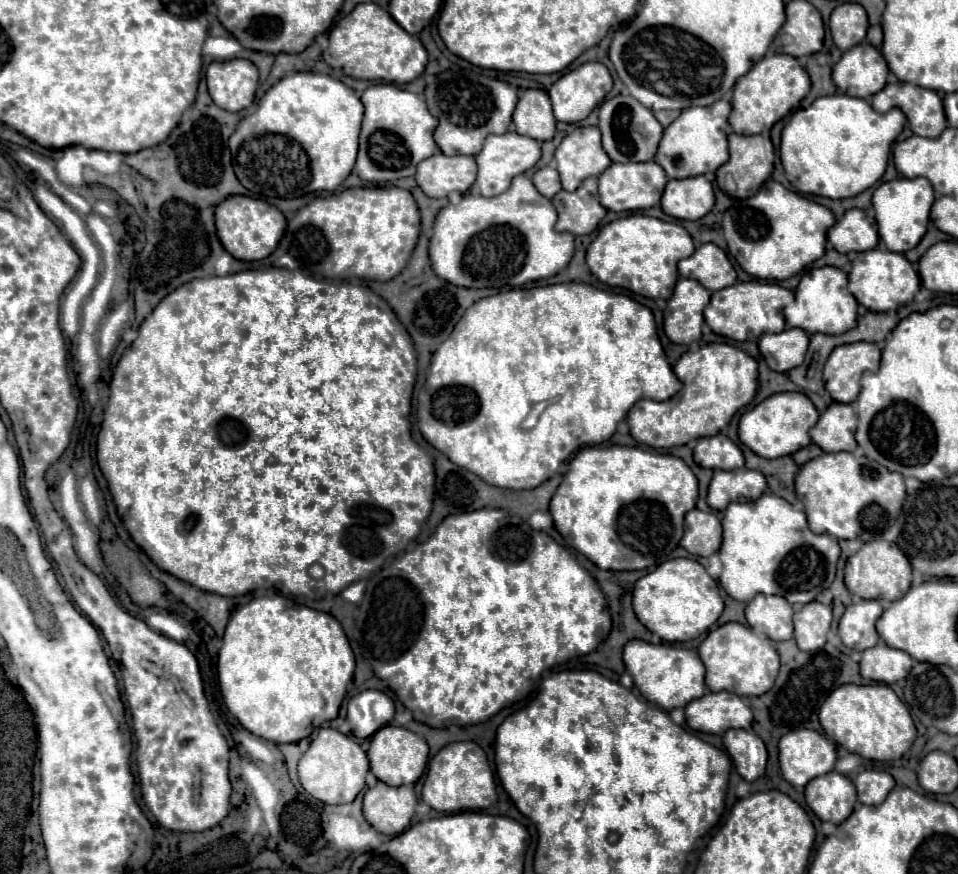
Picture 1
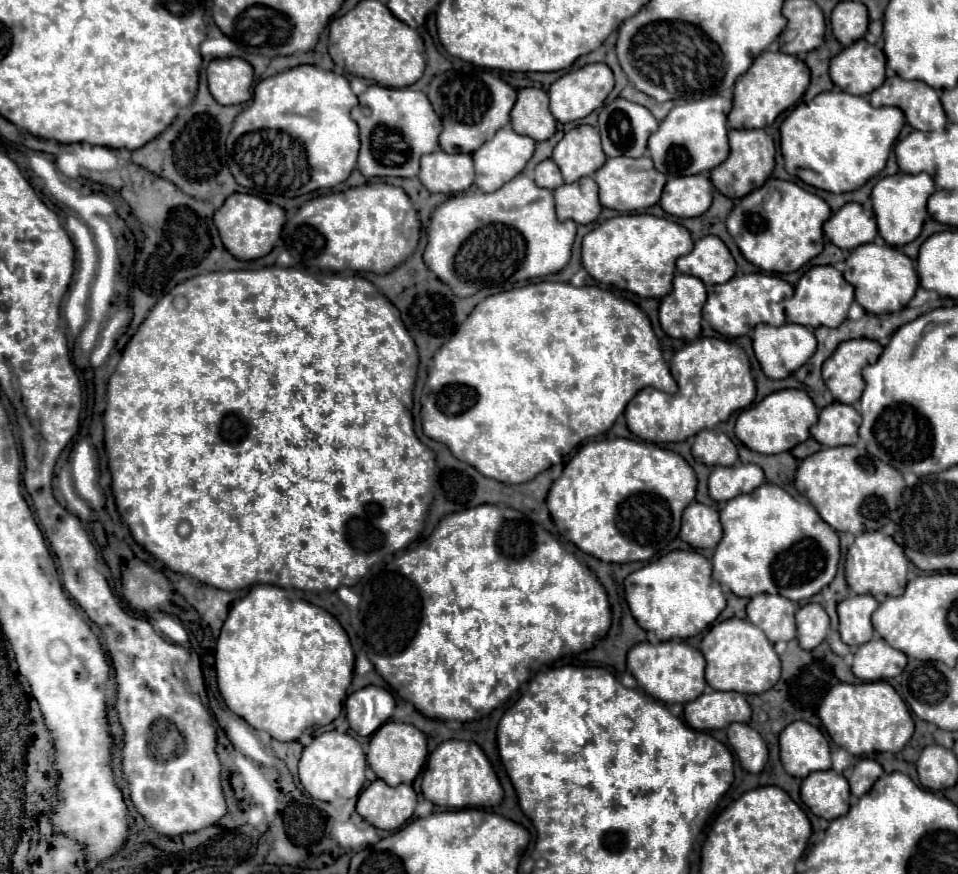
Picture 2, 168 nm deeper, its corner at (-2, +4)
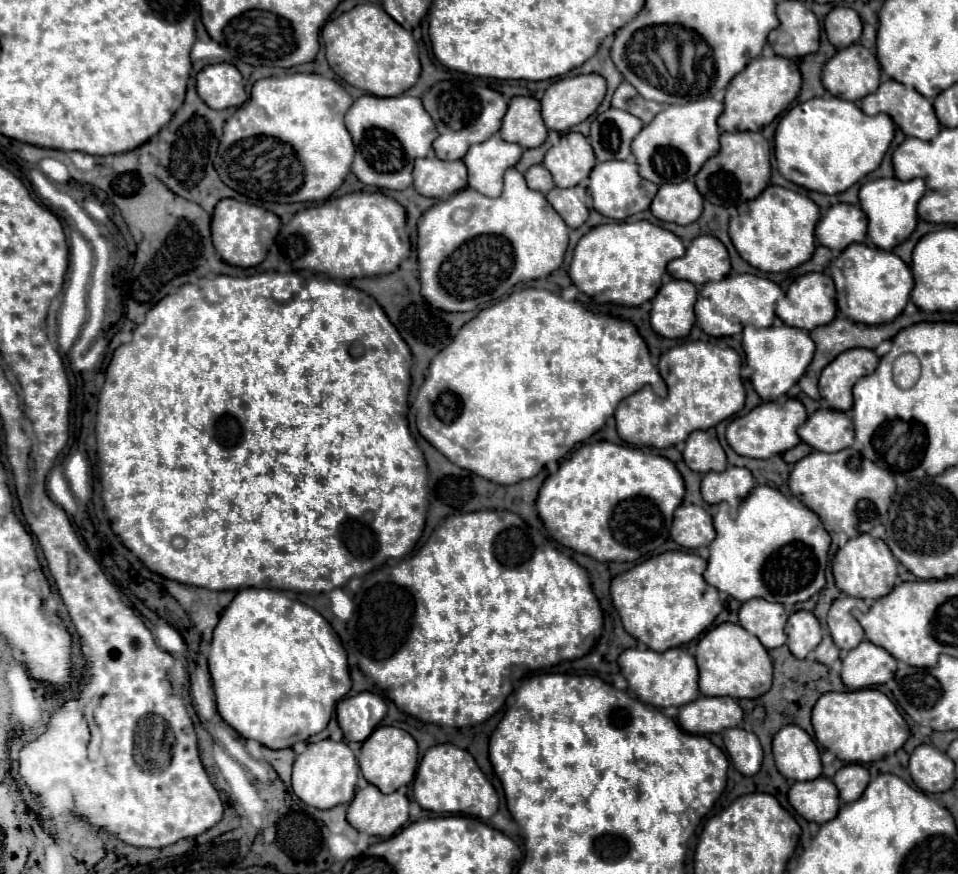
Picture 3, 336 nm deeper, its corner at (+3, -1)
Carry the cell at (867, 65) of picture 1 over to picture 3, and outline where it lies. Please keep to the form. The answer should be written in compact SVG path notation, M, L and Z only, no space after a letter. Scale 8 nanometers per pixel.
M853 43L849 49L837 51L837 55L827 61L823 67L823 85L835 97L841 97L845 101L859 101L879 87L879 75L881 71L875 53L871 49L865 49L861 43Z

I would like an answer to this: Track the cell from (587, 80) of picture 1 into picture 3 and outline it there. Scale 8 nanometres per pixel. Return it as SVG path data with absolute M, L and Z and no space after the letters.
M589 73L589 75L577 75L577 77L563 77L555 83L549 85L549 89L545 91L543 99L541 99L541 107L543 107L543 121L549 129L553 131L567 131L573 125L583 123L591 113L597 111L597 107L601 105L603 97L605 97L605 79L597 73Z

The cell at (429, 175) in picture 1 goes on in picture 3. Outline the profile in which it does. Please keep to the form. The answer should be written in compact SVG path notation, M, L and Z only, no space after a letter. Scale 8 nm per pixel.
M425 157L415 161L413 187L425 197L443 197L467 187L467 167L463 161L441 161Z

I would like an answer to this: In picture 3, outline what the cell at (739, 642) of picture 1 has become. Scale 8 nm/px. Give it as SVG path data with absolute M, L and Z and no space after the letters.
M721 623L709 629L697 643L695 659L699 665L699 691L707 697L729 695L735 699L755 699L771 689L771 657L761 641L757 641L757 637L753 637L741 625Z

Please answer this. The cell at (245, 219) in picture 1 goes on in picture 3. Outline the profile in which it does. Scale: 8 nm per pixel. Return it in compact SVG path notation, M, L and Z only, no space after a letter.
M221 199L215 207L211 221L211 239L221 259L227 261L229 265L255 267L265 259L269 245L273 245L279 233L279 227L281 227L279 217L263 207L241 203L235 199Z

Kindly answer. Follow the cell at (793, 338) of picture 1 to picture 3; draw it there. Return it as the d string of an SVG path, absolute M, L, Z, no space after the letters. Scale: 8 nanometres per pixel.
M745 325L743 329L743 351L745 351L745 361L753 369L753 387L759 393L763 401L777 399L785 395L803 375L805 367L813 359L813 341L807 331L781 325L781 327L765 327L757 329L753 325Z

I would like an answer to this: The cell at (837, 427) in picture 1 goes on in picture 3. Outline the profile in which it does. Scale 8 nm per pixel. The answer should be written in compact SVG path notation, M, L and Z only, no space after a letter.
M819 409L799 429L799 437L813 449L837 453L853 445L853 423L843 411Z

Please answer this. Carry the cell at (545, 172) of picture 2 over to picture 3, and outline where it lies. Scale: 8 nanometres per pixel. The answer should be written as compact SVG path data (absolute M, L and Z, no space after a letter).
M533 165L525 173L525 179L527 179L527 187L533 191L539 191L539 193L547 193L549 189L555 187L551 173L543 165Z

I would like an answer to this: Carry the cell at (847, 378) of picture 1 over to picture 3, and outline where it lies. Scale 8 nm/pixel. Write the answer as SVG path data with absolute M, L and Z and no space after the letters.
M847 349L835 361L831 361L819 379L821 397L831 409L849 411L853 407L853 385L859 377L875 371L879 357L871 349Z

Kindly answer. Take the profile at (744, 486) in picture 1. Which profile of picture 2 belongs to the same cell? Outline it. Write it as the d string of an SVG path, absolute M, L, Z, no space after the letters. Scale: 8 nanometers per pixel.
M736 462L730 468L714 466L710 480L708 480L708 488L710 488L712 500L726 502L734 496L752 492L762 482L764 482L764 472L760 466Z

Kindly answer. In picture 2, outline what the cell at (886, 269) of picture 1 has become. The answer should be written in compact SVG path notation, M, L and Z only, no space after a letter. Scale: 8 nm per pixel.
M874 242L862 244L850 252L844 278L854 286L856 302L870 314L886 314L906 308L918 288L914 262L894 246L878 246Z

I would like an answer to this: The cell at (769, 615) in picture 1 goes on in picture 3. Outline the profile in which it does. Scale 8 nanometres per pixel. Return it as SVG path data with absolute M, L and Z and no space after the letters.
M751 599L745 601L739 609L739 623L749 633L753 633L765 649L781 647L787 641L783 631L789 613L783 605L771 603L765 599Z

